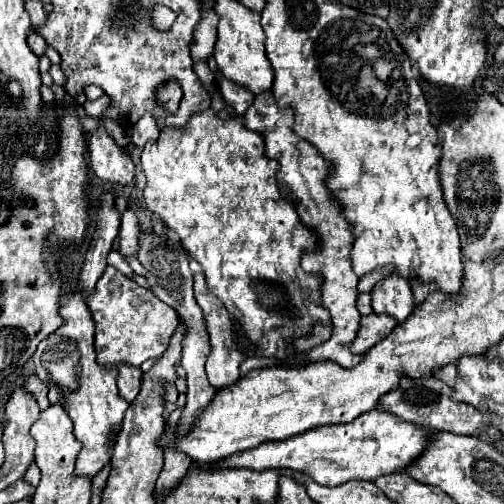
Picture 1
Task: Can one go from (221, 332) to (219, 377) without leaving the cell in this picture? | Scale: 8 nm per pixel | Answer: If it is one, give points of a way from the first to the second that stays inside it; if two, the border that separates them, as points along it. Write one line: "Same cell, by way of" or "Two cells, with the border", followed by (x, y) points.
Same cell, by way of (219, 355)

